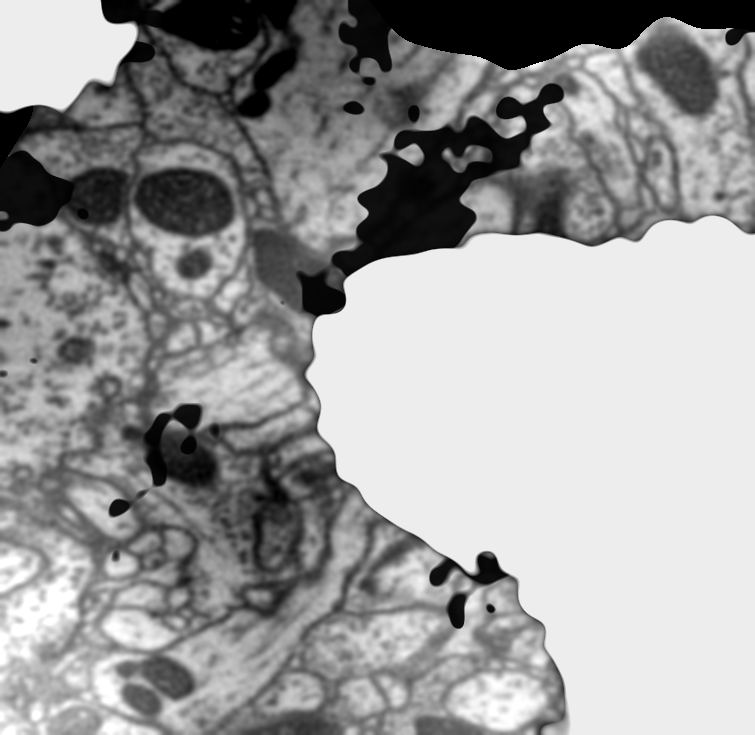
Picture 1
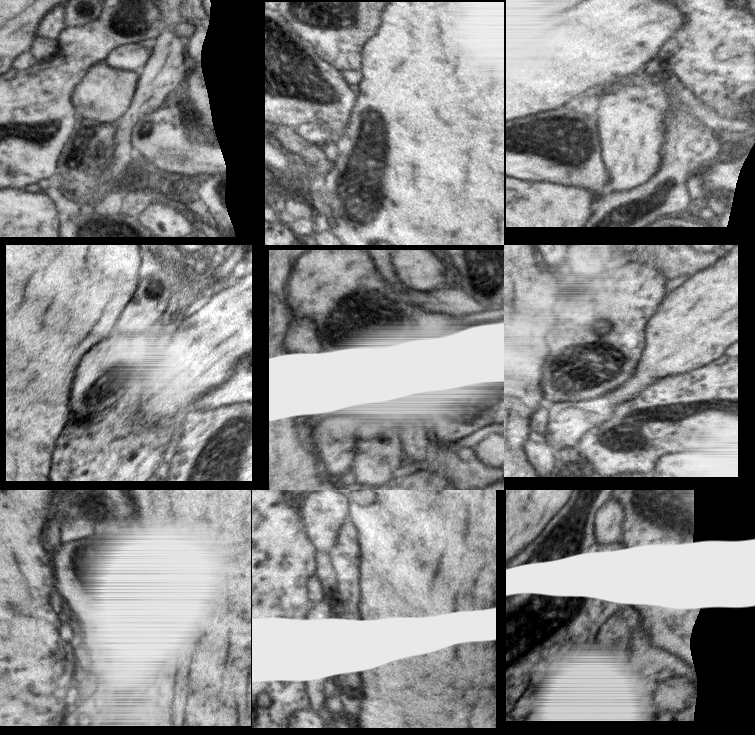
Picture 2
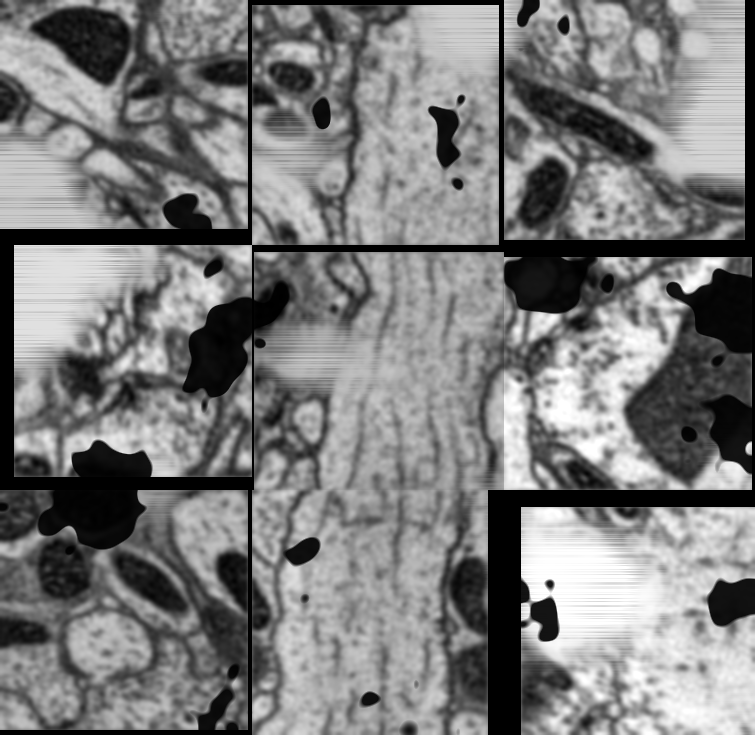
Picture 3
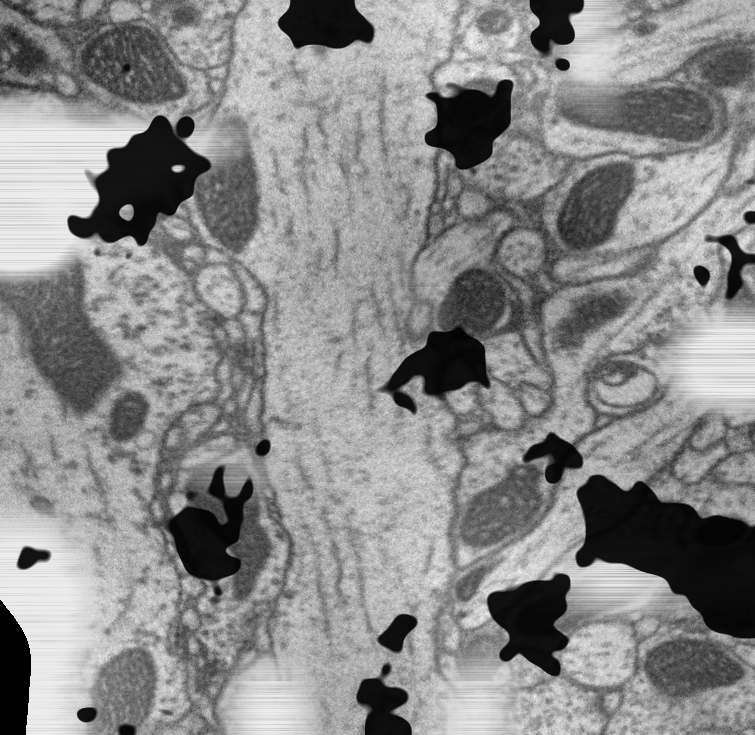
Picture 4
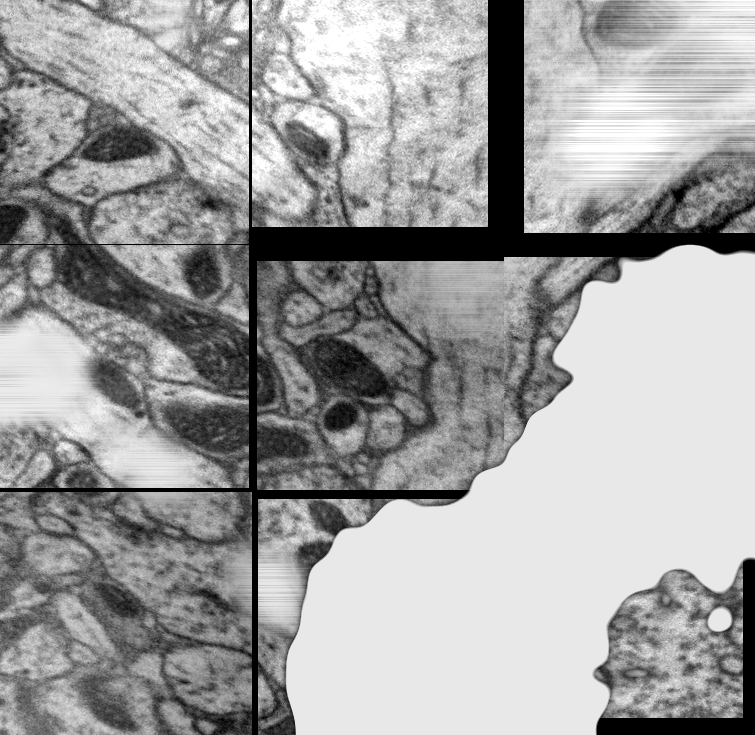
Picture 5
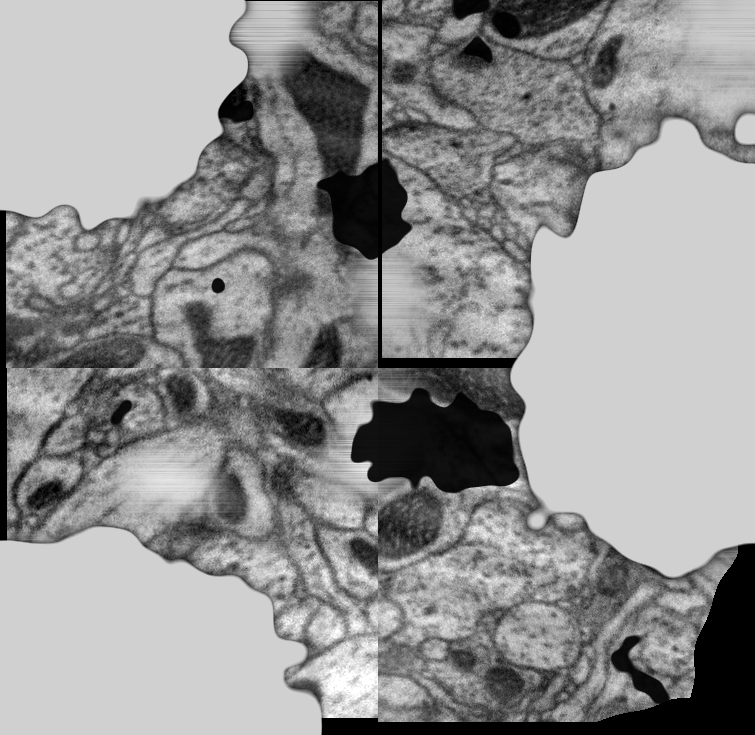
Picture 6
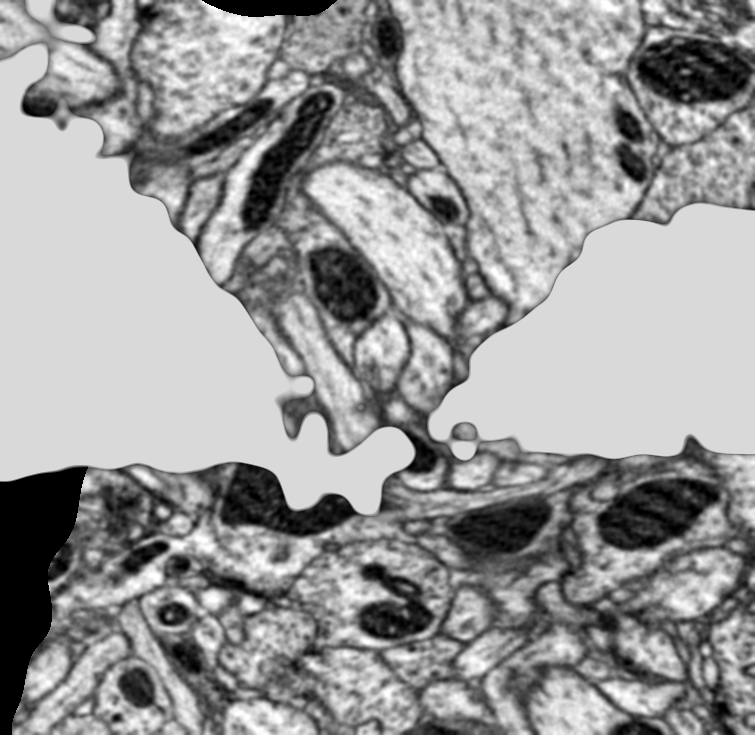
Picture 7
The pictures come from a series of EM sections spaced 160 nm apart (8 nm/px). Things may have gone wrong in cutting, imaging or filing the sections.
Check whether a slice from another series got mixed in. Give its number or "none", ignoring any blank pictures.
none

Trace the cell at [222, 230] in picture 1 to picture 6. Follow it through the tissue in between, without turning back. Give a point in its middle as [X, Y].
[534, 193]

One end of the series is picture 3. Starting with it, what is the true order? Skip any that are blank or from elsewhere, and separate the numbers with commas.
3, 4, 2, 5, 6, 7, 1

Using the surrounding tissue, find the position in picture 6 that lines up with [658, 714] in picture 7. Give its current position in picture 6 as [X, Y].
[173, 261]

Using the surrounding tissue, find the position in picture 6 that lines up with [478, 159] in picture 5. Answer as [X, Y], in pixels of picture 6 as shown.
[668, 101]

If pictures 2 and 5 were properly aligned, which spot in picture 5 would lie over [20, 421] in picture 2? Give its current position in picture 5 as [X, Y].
[378, 170]

